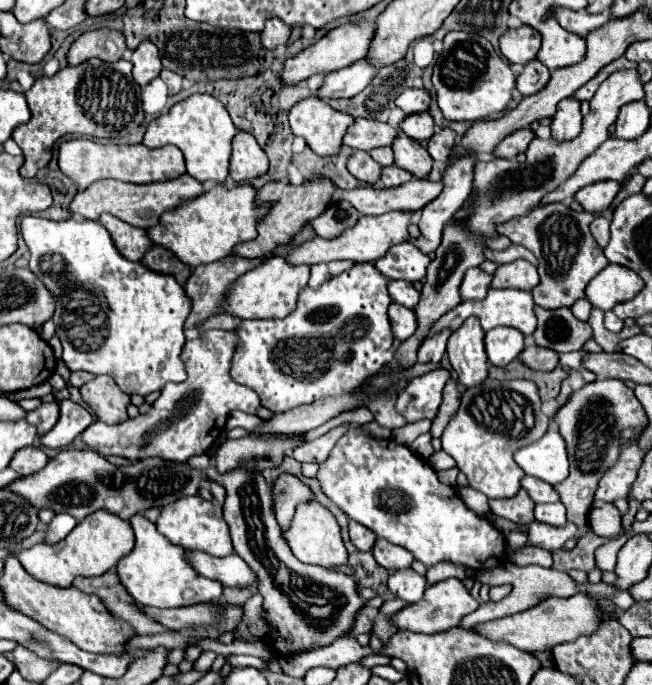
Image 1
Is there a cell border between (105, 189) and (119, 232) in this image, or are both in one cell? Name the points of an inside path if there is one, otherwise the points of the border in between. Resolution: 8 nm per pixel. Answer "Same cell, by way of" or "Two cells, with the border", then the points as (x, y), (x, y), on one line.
Two cells, with the border (99, 221), (103, 213), (108, 213), (130, 226), (146, 231)

